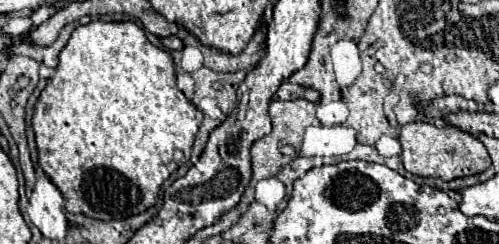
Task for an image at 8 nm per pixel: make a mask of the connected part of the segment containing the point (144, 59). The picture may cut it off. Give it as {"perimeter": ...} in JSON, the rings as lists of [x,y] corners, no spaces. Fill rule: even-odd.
{"perimeter":[[[100,19],[90,21],[88,25],[80,25],[72,31],[66,47],[60,51],[58,55],[58,67],[56,67],[56,75],[48,81],[46,89],[40,93],[38,101],[36,101],[36,109],[34,109],[34,117],[32,117],[32,127],[36,133],[36,145],[38,145],[38,165],[42,167],[42,171],[50,177],[50,181],[60,189],[60,193],[64,195],[66,201],[66,211],[68,213],[82,213],[86,217],[92,219],[100,219],[100,221],[112,221],[112,219],[126,219],[138,213],[144,213],[148,207],[152,207],[158,201],[158,191],[162,187],[162,183],[178,169],[182,167],[192,153],[192,143],[196,139],[198,127],[202,123],[204,115],[202,111],[184,97],[184,93],[176,87],[176,71],[174,71],[174,61],[172,55],[164,49],[154,47],[148,39],[146,33],[134,25],[134,23],[104,23]],[[182,151],[184,157],[180,161],[174,161],[174,153]]]}

